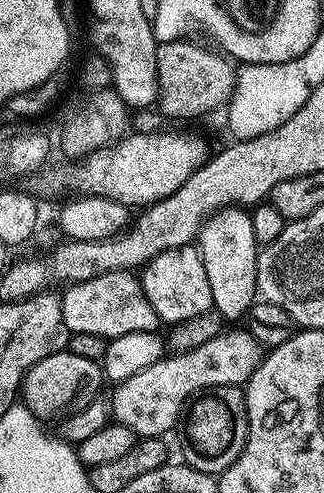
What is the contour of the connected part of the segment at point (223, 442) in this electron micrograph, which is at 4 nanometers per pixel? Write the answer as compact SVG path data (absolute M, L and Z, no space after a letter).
M214 386L188 401L181 418L183 458L186 465L218 476L237 460L247 443L247 395L237 386Z

